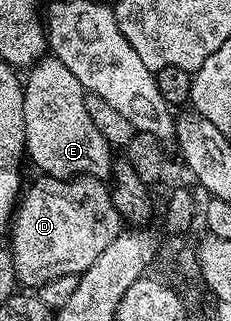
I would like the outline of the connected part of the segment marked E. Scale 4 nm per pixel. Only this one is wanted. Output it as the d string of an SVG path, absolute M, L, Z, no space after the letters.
M42 58L28 69L23 80L25 97L25 150L38 173L67 180L75 176L110 175L115 159L111 145L99 134L91 114L87 114L85 87L55 58Z

